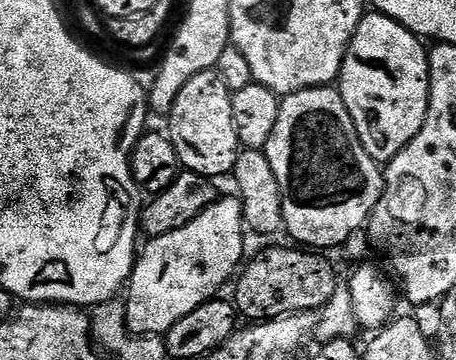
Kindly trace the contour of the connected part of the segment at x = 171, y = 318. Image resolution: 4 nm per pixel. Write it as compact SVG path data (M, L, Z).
M220 197L182 229L149 238L136 256L126 288L128 328L140 335L165 336L186 313L194 313L198 305L217 298L224 282L237 274L245 258L244 235L244 210L239 198Z

